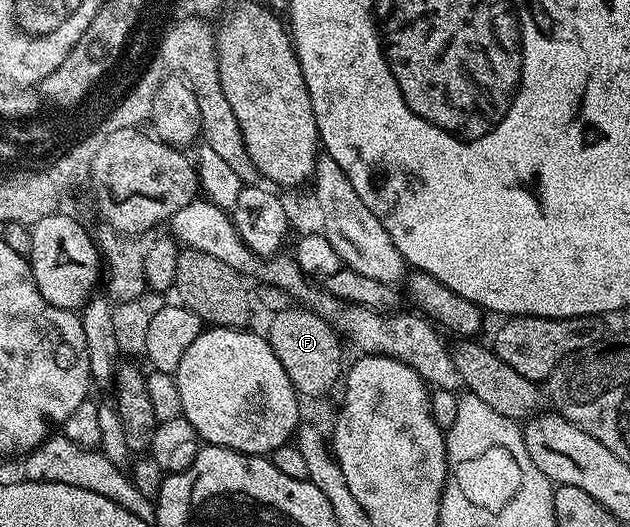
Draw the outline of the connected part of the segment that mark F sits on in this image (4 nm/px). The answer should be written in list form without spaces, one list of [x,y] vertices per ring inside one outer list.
[[[292,307],[274,313],[269,320],[269,329],[265,331],[267,343],[273,349],[277,361],[281,361],[281,369],[285,369],[289,381],[300,396],[308,395],[315,399],[318,395],[325,394],[335,382],[335,386],[340,382],[345,367],[344,344],[331,324],[303,307]]]

